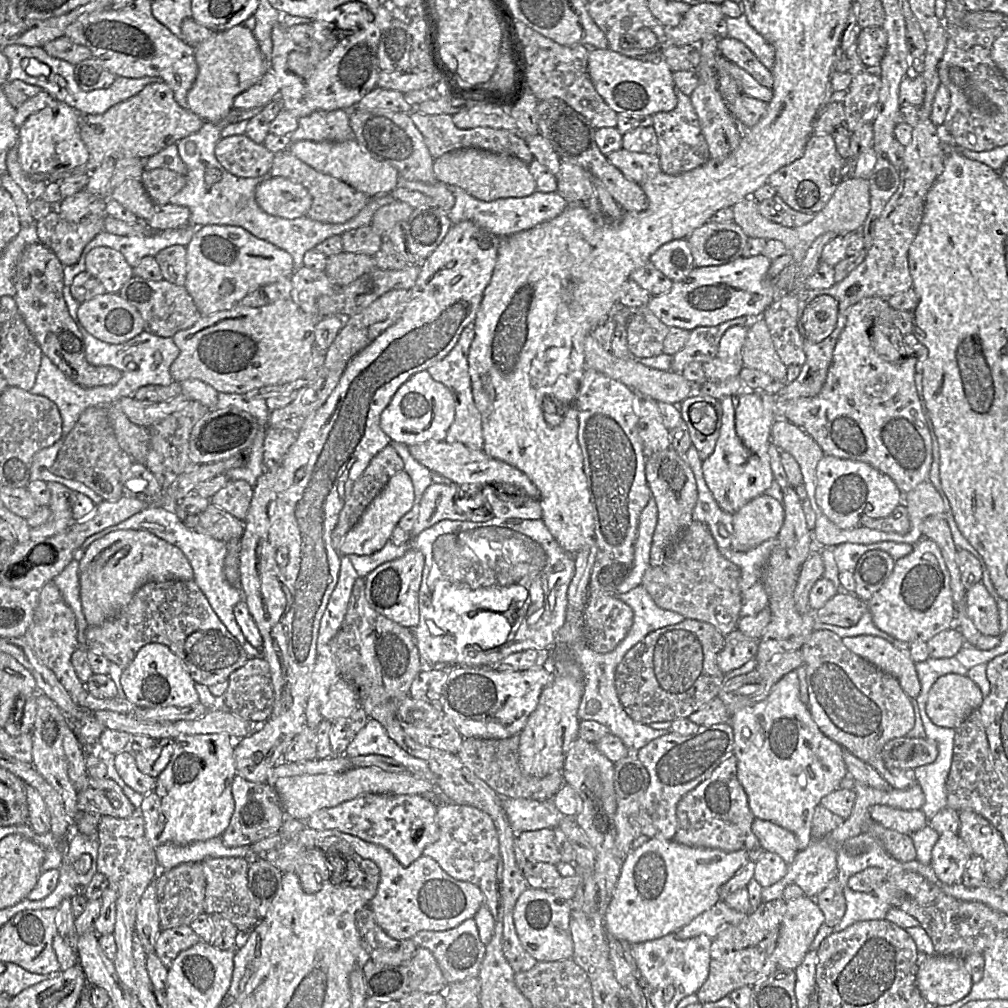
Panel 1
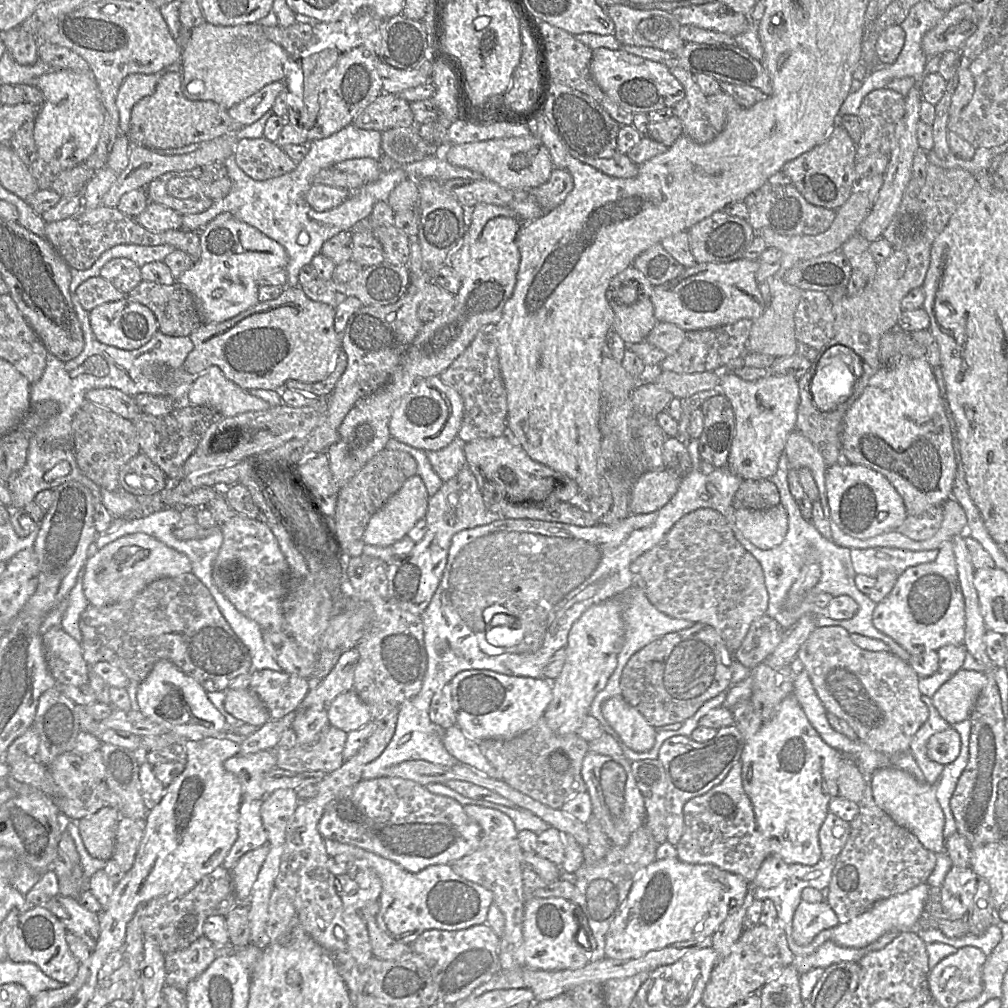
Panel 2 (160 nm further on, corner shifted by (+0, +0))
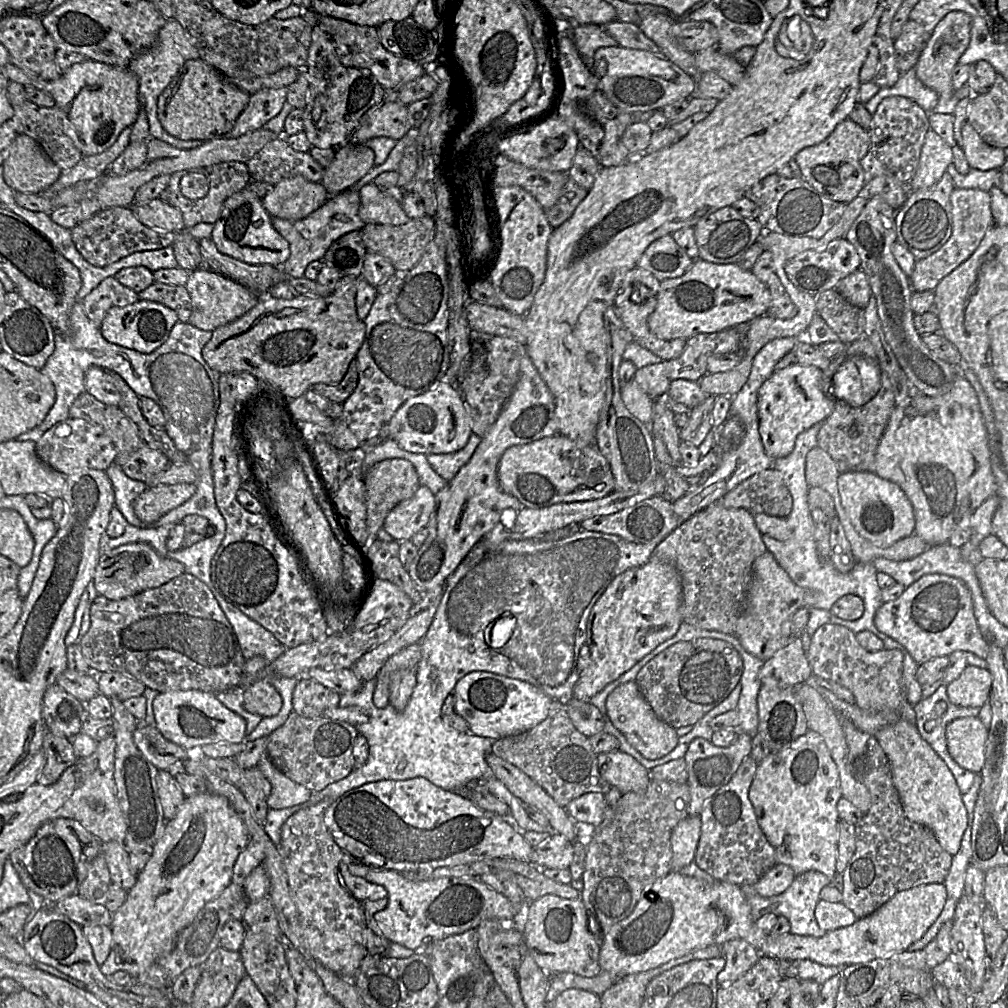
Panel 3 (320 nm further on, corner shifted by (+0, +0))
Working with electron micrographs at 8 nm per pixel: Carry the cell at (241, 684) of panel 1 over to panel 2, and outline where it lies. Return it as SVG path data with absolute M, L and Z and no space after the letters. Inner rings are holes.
M269 669L251 672L249 689L254 691L268 709L270 720L293 715L312 688L309 679L284 671Z

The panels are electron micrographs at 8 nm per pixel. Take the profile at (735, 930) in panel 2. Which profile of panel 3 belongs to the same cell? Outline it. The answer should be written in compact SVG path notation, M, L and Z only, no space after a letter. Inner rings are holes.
M733 939L722 945L725 966L717 976L719 985L729 984L745 974L759 959L761 954L751 944L742 939Z

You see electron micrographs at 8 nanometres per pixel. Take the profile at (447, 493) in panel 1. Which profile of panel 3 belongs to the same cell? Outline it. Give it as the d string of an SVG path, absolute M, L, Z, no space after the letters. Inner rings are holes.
M526 353L521 359L518 382L496 421L482 437L469 461L461 467L452 480L447 482L445 487L435 494L435 508L426 526L429 532L428 536L424 544L418 549L416 557L406 567L409 576L421 592L428 592L437 586L444 585L446 579L455 571L477 542L482 540L497 525L506 525L501 522L501 516L505 509L513 508L517 511L522 509L523 504L500 487L497 468L503 453L511 446L527 444L556 435L558 430L559 421L556 415L554 396Z

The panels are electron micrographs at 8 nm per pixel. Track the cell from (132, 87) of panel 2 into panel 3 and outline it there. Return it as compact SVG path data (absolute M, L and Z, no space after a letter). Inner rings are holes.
M167 20L159 30L155 43L146 51L130 61L127 69L133 72L139 80L139 100L149 122L150 138L164 141L178 149L194 149L204 145L205 140L181 140L173 137L164 130L157 116L157 100L164 89L186 61L199 59L199 51L191 42L182 25L176 20Z

